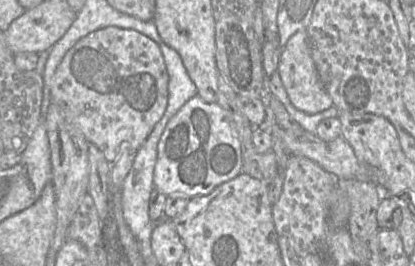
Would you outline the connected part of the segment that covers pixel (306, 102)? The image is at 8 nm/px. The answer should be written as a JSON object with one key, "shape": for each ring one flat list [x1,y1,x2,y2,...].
{"shape":[[307,29,297,31,280,51,277,73,292,105,306,113,317,114,333,107,333,100,320,81,316,66,311,56]]}

